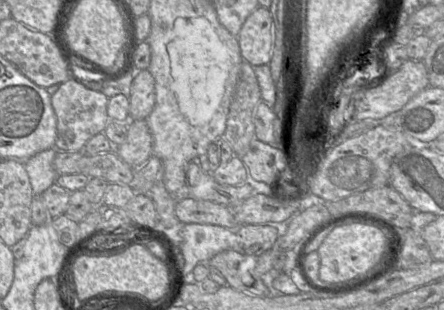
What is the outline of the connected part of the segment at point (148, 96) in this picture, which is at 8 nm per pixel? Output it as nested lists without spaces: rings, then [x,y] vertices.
[[[148,69],[136,71],[128,98],[129,121],[145,120],[155,105],[155,81]]]

